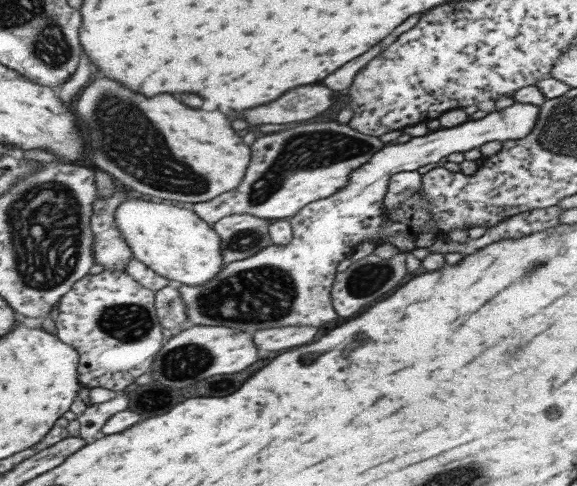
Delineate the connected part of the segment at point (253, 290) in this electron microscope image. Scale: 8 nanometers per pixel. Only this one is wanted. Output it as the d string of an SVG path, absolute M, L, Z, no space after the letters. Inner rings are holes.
M514 102L508 107L488 113L485 117L480 119L474 120L470 118L468 121L458 124L458 126L452 126L452 128L440 127L437 130L430 130L428 134L424 134L424 136L412 137L405 143L384 143L383 147L380 148L381 150L378 150L378 153L375 153L369 159L368 163L358 168L358 170L352 172L350 184L348 184L346 188L342 188L340 192L336 192L336 194L334 196L330 196L330 198L322 199L316 201L315 203L310 203L307 207L304 207L302 211L296 214L296 216L290 218L294 233L294 238L290 244L272 244L272 246L264 248L262 252L251 255L250 258L246 258L246 260L236 260L232 263L228 263L227 266L224 266L224 270L220 272L218 276L216 276L216 279L211 280L209 284L207 283L202 286L182 284L182 286L180 286L178 289L181 291L184 303L187 304L186 313L188 313L188 320L194 322L194 324L206 324L208 326L230 326L230 328L238 328L238 330L246 330L246 332L258 332L258 330L264 330L264 328L278 328L278 326L298 327L298 324L304 324L304 326L322 326L322 324L326 324L326 322L332 322L332 320L336 320L339 314L336 312L336 308L334 308L332 289L334 288L334 279L337 278L338 267L344 259L353 254L353 251L359 246L360 243L368 238L376 239L376 236L378 236L378 232L380 232L380 224L382 224L381 215L384 212L384 209L382 208L383 199L386 198L392 174L404 171L415 171L417 168L420 168L420 166L439 162L439 159L442 157L448 157L453 153L464 153L472 150L472 148L478 148L479 146L482 146L482 144L486 144L486 142L492 142L492 140L494 140L494 142L501 143L504 142L504 140L520 140L520 138L524 138L524 136L526 136L528 132L531 132L532 128L534 128L536 119L539 118L539 112L540 108L534 106L533 104Z

